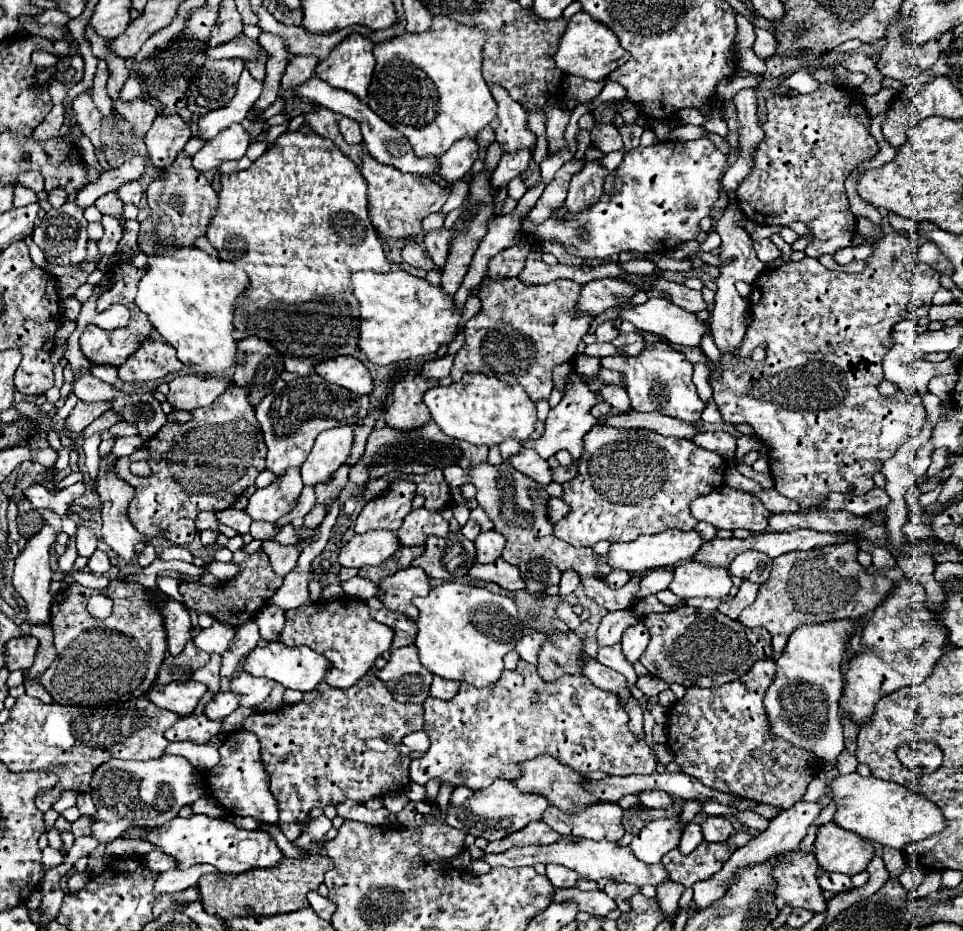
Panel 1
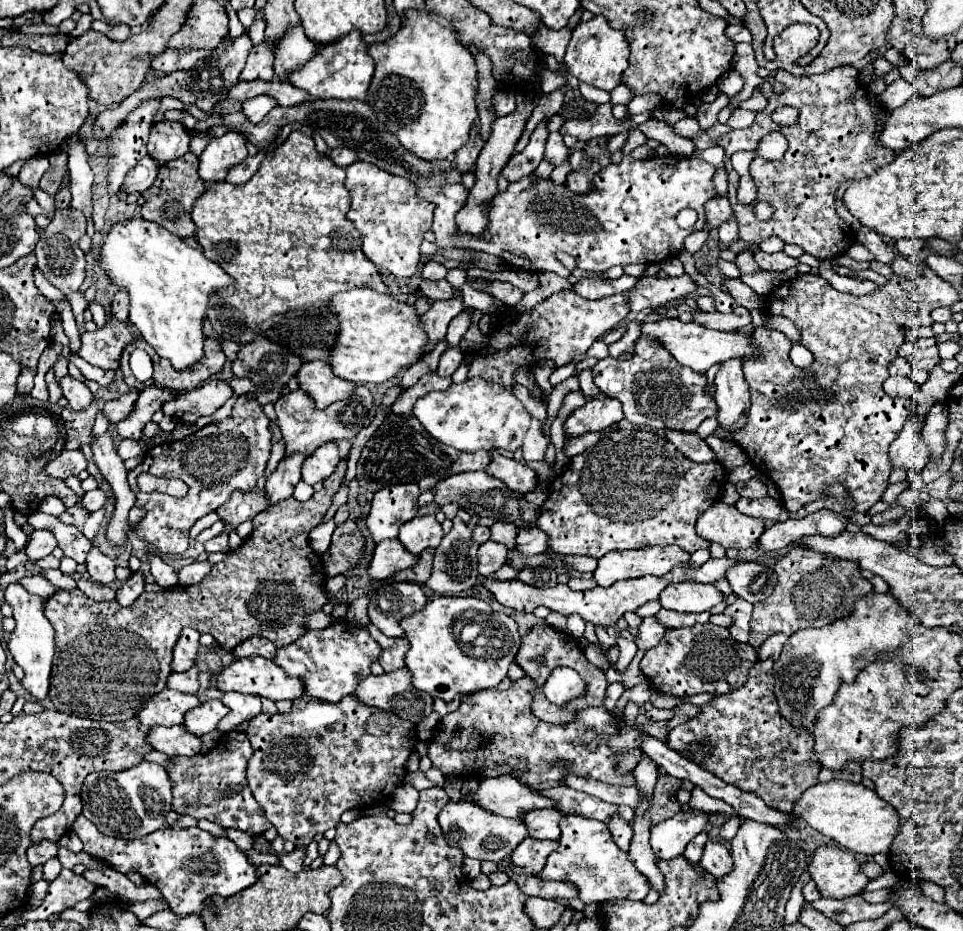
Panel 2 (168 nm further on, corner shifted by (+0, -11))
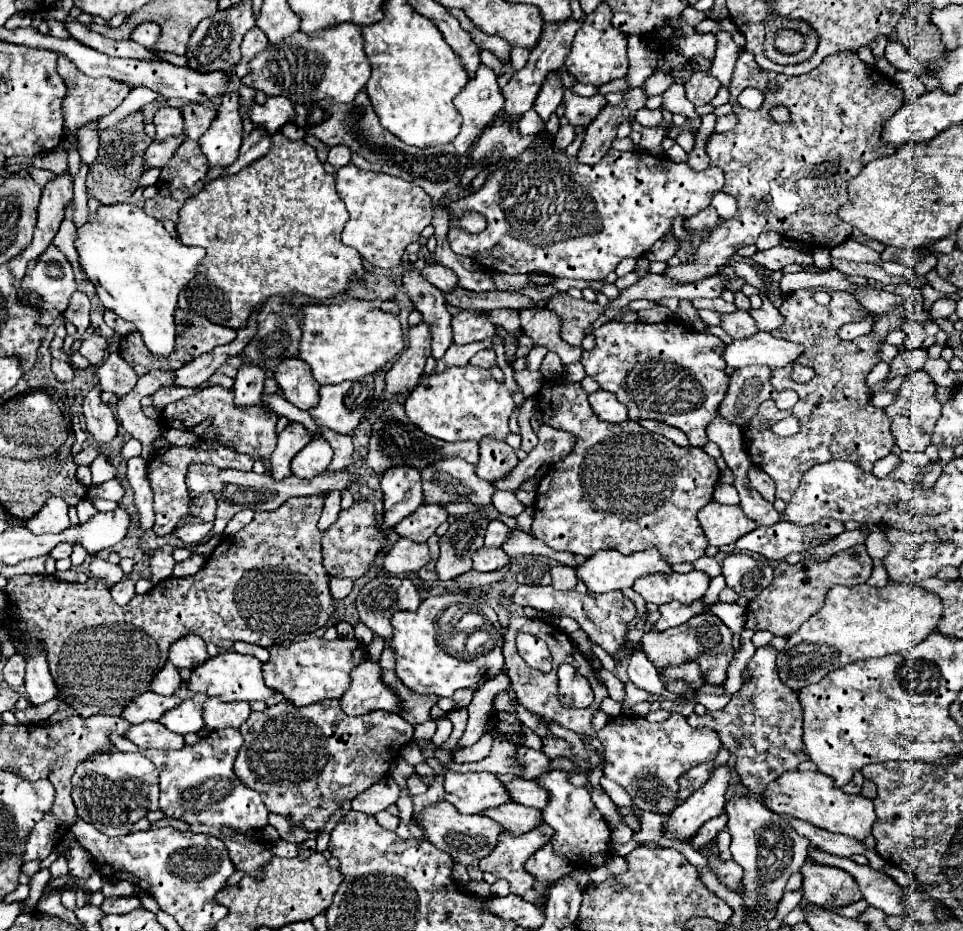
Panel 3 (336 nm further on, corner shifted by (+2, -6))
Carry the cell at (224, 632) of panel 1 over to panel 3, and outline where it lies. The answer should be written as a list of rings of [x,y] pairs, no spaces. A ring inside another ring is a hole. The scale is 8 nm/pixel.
[[[166,662],[164,668],[152,680],[152,692],[164,694],[164,696],[174,694],[180,686],[182,686],[182,678],[180,678],[178,672],[174,672],[174,664],[172,662]]]

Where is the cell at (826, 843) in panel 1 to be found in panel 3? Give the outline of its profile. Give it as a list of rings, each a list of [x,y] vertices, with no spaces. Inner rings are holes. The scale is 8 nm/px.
[[[808,860],[800,870],[804,876],[804,898],[816,906],[848,906],[862,898],[852,876],[836,866],[824,866]]]

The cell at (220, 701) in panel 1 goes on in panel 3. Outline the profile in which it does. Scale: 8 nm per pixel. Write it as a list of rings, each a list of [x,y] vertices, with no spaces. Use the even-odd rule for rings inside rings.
[[[196,694],[190,700],[184,700],[180,706],[172,708],[172,712],[164,714],[164,726],[168,726],[168,730],[178,732],[178,734],[188,734],[188,732],[200,732],[204,728],[204,702],[208,700],[208,696],[204,694]]]

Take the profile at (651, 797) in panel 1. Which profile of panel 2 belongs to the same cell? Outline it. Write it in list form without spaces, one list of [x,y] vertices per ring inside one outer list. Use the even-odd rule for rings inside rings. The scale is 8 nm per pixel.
[[[566,773],[564,783],[570,789],[582,791],[586,795],[592,795],[596,799],[602,799],[602,801],[614,803],[614,805],[628,805],[628,807],[634,809],[642,801],[642,797],[640,797],[640,793],[638,793],[636,787],[606,785],[606,783],[600,783],[600,781],[588,779],[588,777],[578,777],[578,775],[572,775],[572,773]]]

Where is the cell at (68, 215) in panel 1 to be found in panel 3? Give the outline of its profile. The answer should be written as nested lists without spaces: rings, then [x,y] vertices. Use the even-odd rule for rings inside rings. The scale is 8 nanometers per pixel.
[[[50,244],[36,266],[26,272],[22,286],[22,290],[36,290],[44,298],[42,308],[48,314],[42,314],[40,324],[50,326],[68,308],[70,296],[76,292],[72,264],[54,244]]]

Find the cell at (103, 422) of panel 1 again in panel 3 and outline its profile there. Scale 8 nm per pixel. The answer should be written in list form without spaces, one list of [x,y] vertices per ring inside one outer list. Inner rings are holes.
[[[256,314],[252,316],[252,320],[248,320],[248,328],[242,328],[236,336],[236,340],[232,340],[226,346],[216,348],[212,354],[200,356],[196,360],[192,360],[192,364],[188,364],[186,368],[180,368],[174,374],[174,382],[172,386],[186,386],[186,388],[196,388],[204,382],[208,382],[208,378],[216,372],[216,368],[220,364],[226,362],[228,356],[238,356],[242,352],[242,348],[248,344],[248,340],[252,340],[252,336],[256,334]]]

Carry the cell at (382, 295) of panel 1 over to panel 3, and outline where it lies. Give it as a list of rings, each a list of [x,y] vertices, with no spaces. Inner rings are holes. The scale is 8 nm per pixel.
[[[348,298],[330,306],[310,304],[304,306],[302,314],[304,326],[298,358],[308,362],[316,382],[322,386],[372,376],[406,348],[406,336],[398,316],[384,312],[370,300]]]

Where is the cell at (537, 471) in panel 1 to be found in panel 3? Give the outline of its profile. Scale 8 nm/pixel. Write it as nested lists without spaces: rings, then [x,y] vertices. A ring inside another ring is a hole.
[[[480,440],[480,462],[476,464],[476,474],[484,480],[496,482],[508,476],[518,464],[516,452],[506,442]]]

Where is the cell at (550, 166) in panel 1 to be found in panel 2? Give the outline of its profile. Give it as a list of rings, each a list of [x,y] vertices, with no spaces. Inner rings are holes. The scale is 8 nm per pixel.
[[[550,133],[548,143],[546,143],[544,157],[550,159],[554,165],[560,165],[562,161],[566,161],[566,159],[570,157],[570,153],[568,153],[568,149],[566,149],[566,145],[564,145],[560,133]]]

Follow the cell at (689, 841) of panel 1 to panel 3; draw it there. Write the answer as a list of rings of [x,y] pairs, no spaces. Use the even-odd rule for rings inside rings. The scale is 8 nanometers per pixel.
[[[722,814],[722,816],[718,816],[718,818],[714,818],[714,820],[706,822],[706,824],[696,832],[696,836],[694,836],[694,838],[690,838],[692,848],[700,850],[700,848],[704,848],[708,842],[712,842],[712,840],[718,836],[718,832],[726,828],[726,820],[728,820],[728,818],[726,818],[726,814]]]

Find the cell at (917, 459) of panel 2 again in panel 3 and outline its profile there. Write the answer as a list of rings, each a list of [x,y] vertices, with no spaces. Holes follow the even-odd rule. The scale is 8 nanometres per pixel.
[[[924,370],[908,374],[906,382],[900,388],[898,398],[890,406],[886,406],[888,416],[892,416],[892,436],[896,438],[896,446],[900,446],[900,450],[924,452],[930,444],[934,424],[940,418],[940,410],[942,406],[936,400],[936,384],[932,382],[932,378]]]

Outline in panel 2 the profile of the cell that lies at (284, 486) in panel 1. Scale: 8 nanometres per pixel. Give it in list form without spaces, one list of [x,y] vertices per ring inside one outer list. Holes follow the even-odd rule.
[[[294,453],[294,457],[284,457],[278,463],[276,471],[266,479],[266,493],[272,505],[292,497],[294,485],[298,485],[300,481],[300,467],[304,459],[306,457],[302,457],[300,453]]]

